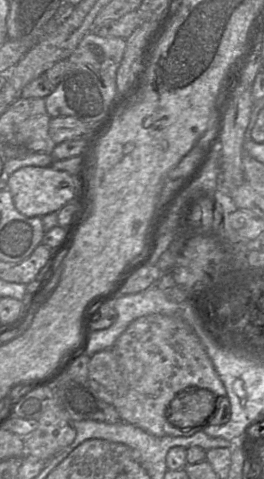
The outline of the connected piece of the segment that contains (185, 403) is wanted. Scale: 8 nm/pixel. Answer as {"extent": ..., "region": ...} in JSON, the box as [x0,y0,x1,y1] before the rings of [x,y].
{"extent":[88,313,229,436],"region":[[[159,313],[132,321],[111,349],[90,356],[88,383],[116,409],[120,419],[155,436],[191,436],[209,424],[219,424],[229,406],[226,390],[199,337],[181,318]]]}

